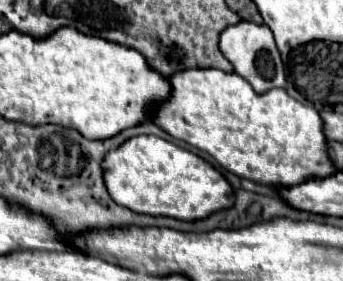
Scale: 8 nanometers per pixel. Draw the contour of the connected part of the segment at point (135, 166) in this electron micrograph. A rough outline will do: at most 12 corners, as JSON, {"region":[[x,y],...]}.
{"region":[[157,136],[103,158],[109,196],[199,220],[233,204],[209,162]]}

